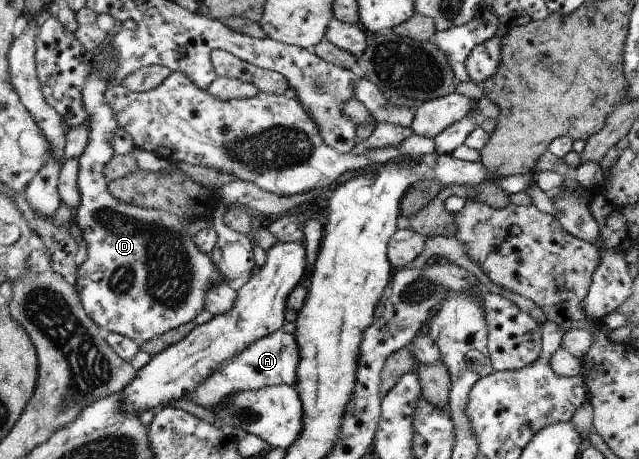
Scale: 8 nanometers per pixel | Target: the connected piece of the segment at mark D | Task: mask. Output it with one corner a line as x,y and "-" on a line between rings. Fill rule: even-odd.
108,45
97,57
98,66
88,78
84,88
84,99
91,113
91,129
89,148
80,158
79,188
83,195
82,208
75,214
74,228
78,238
87,242
89,259
79,268
74,281
87,314
105,333
114,332
137,343
137,346
155,340
183,324
194,323
195,319
206,308
206,294
221,283
227,283
226,277
214,265
209,254
203,252
195,243
194,236
187,232
187,221
164,210
135,206
120,201
111,195
105,175
105,165
114,157
111,147
112,133
117,126
114,114
106,105
104,92
119,68
117,59
111,57

